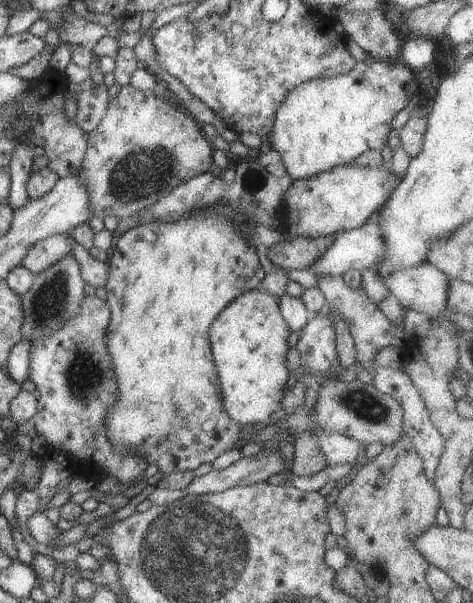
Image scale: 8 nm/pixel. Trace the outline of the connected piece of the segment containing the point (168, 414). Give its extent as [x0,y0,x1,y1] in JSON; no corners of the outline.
[105,210,266,474]

